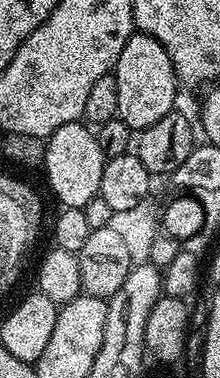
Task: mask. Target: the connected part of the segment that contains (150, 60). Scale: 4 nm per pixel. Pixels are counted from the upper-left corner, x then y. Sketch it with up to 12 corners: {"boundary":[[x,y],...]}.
{"boundary":[[136,30],[114,69],[133,133],[177,107],[168,51]]}

